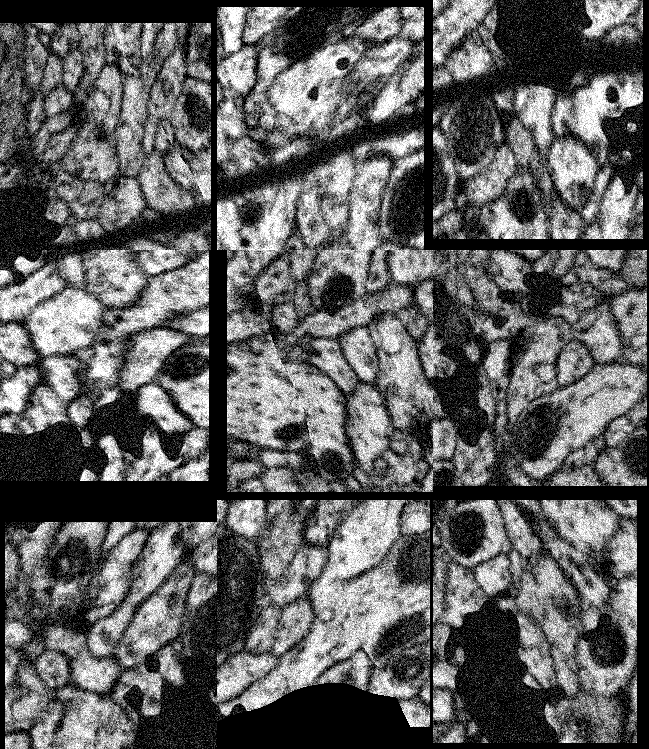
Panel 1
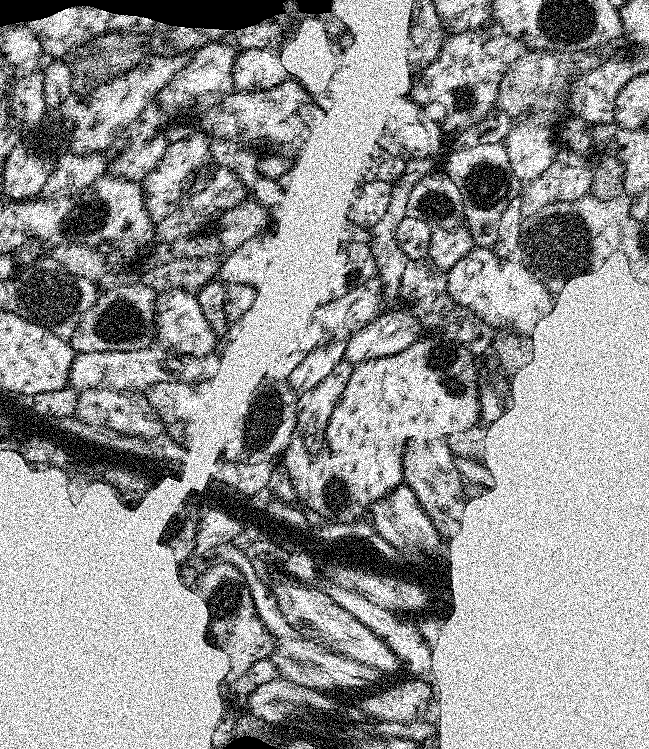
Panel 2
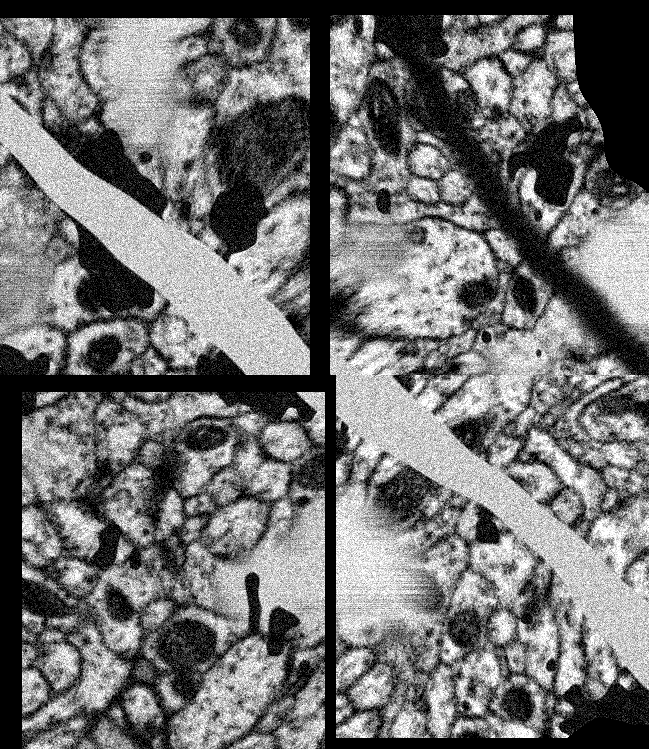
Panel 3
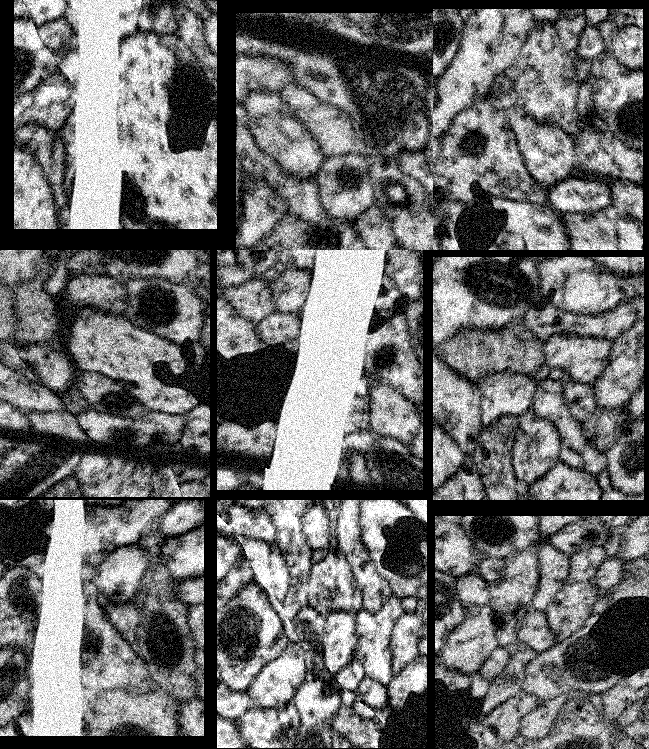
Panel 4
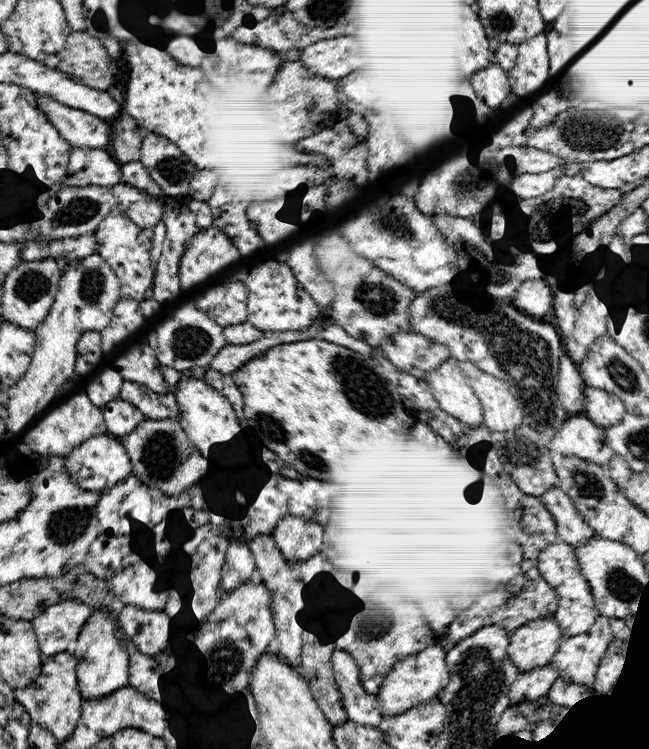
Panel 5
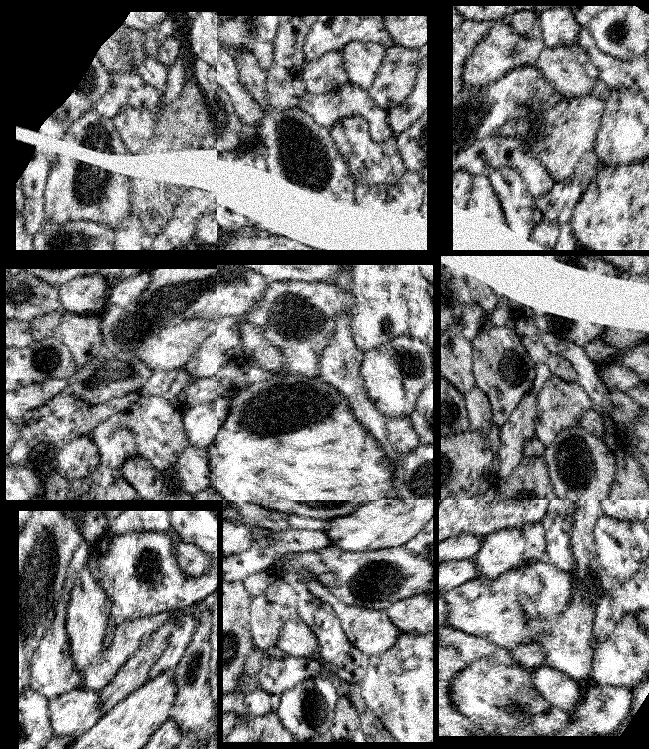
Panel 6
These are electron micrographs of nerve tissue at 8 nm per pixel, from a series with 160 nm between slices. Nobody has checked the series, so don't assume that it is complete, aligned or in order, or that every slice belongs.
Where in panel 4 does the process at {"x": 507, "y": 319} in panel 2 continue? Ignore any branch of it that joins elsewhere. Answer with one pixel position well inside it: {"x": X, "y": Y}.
{"x": 24, "y": 215}

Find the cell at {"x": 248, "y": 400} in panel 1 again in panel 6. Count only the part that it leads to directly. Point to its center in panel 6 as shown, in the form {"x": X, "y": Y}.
{"x": 287, "y": 471}

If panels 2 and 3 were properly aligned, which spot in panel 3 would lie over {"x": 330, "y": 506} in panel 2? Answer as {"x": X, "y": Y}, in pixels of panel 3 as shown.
{"x": 494, "y": 296}

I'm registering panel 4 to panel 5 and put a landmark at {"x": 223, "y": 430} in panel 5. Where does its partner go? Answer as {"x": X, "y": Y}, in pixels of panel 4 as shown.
{"x": 20, "y": 194}

